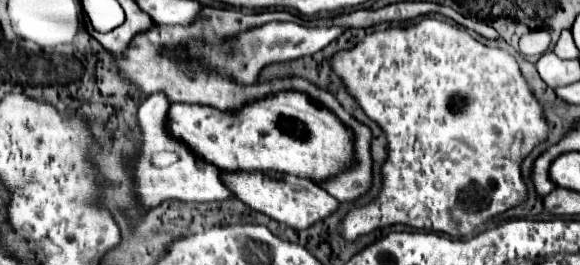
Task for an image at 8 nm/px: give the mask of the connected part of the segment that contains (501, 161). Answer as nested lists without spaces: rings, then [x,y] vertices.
[[[427,16],[422,18],[418,25],[400,25],[386,29],[386,31],[376,31],[372,35],[366,35],[354,49],[336,53],[332,59],[332,69],[344,79],[348,91],[356,97],[356,101],[366,111],[366,115],[370,119],[374,119],[386,131],[389,147],[388,161],[384,165],[384,189],[382,189],[378,201],[374,201],[362,209],[354,209],[344,217],[344,221],[342,221],[344,225],[340,225],[340,233],[344,235],[344,239],[354,241],[364,233],[370,233],[378,227],[388,227],[394,223],[406,223],[406,225],[416,227],[416,229],[438,231],[438,233],[448,233],[452,237],[462,237],[462,235],[470,235],[480,223],[488,221],[490,217],[504,213],[506,209],[510,209],[526,199],[526,185],[520,179],[520,161],[532,151],[532,147],[538,141],[546,139],[550,127],[544,121],[542,107],[534,99],[534,95],[530,93],[530,87],[524,81],[524,77],[518,69],[518,63],[512,55],[508,55],[502,49],[486,47],[484,37],[460,31],[452,22],[436,21],[435,18]]]

